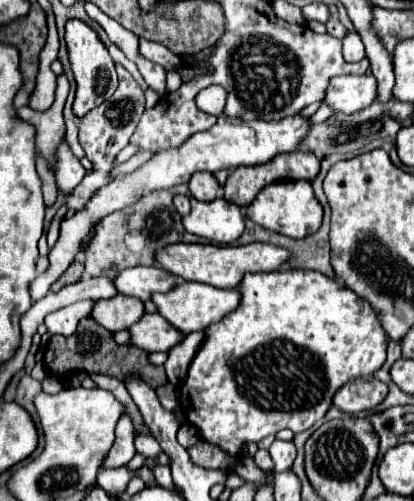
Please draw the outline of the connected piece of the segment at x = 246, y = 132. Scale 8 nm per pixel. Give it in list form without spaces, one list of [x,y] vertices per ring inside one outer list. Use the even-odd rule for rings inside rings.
[[[220,116],[218,122],[210,130],[194,134],[180,148],[170,148],[170,150],[156,152],[136,172],[118,176],[108,186],[100,188],[90,198],[90,202],[86,204],[84,210],[80,210],[74,216],[64,218],[60,222],[60,238],[48,254],[50,268],[32,282],[32,290],[30,290],[32,300],[40,300],[48,294],[50,286],[58,280],[58,276],[72,264],[76,254],[80,254],[78,246],[80,246],[82,238],[88,234],[90,226],[100,222],[106,214],[134,204],[146,192],[160,190],[160,188],[170,188],[170,186],[176,186],[176,184],[188,184],[188,180],[194,172],[202,172],[202,170],[218,172],[218,170],[224,170],[224,168],[264,164],[264,162],[270,162],[276,154],[294,152],[300,146],[302,138],[308,136],[310,128],[312,128],[312,124],[310,124],[310,118],[306,118],[306,116],[288,116],[288,118],[282,118],[282,120],[276,120],[276,122],[264,122],[264,120],[246,122],[246,120],[240,120],[240,118]]]

